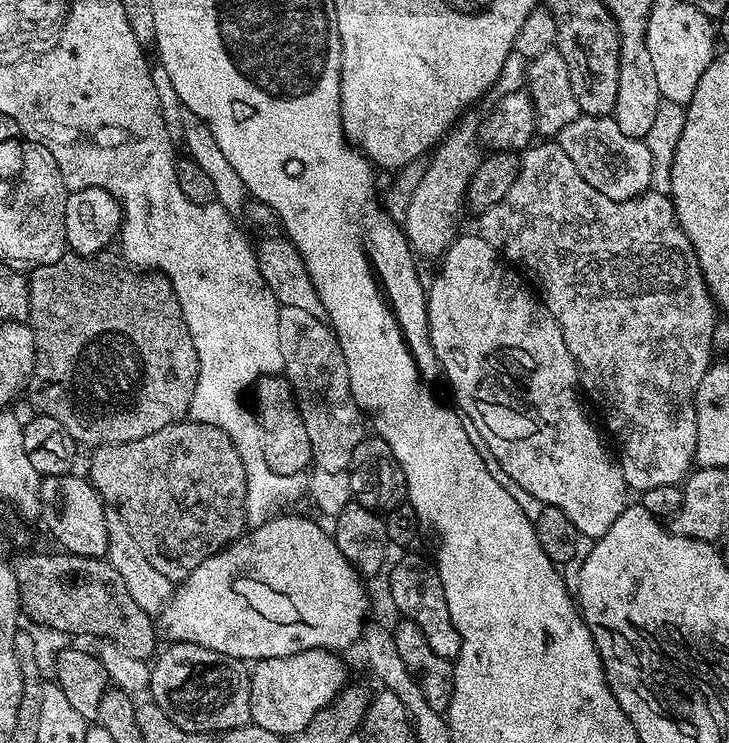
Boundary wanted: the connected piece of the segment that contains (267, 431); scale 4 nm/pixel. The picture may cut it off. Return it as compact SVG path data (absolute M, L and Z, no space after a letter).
M283 375L261 376L254 385L255 391L254 411L262 430L266 466L270 466L274 474L299 477L300 471L306 466L309 467L313 461L309 435L306 434L305 423L302 422L302 414L299 413L291 386Z

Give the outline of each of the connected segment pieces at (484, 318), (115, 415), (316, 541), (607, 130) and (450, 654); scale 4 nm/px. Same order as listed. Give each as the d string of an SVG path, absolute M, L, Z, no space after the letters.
M479 234L464 235L457 235L456 239L452 241L452 245L444 251L444 255L438 264L440 269L437 270L432 284L430 280L426 288L428 338L436 355L439 371L444 371L444 376L448 379L449 386L452 387L452 396L456 399L457 404L455 407L463 413L474 432L474 427L476 427L477 433L475 432L475 435L478 437L479 443L483 445L486 452L486 447L488 447L489 453L487 452L487 455L493 461L496 459L500 463L498 465L499 471L510 474L510 478L514 478L514 482L518 482L518 486L522 486L522 490L534 494L534 498L541 500L545 506L562 510L562 514L566 514L566 518L570 518L570 522L574 522L574 526L580 531L580 535L595 538L606 534L606 530L610 530L614 518L618 518L618 514L622 514L622 510L629 503L630 489L624 480L617 457L613 455L610 448L610 453L608 453L608 448L604 445L605 437L602 435L601 429L599 427L596 429L592 425L592 420L588 417L587 410L584 409L585 401L578 391L578 365L566 346L566 338L562 338L562 330L558 326L558 322L546 310L546 306L541 304L539 295L529 287L525 277L517 269L505 263Z
M65 254L58 262L50 262L46 266L31 269L28 276L28 318L34 330L36 343L36 361L32 377L26 389L26 400L36 407L41 416L58 418L62 426L76 440L77 445L121 444L122 442L138 442L138 438L146 438L146 434L155 434L162 426L177 424L188 416L192 395L198 382L198 352L192 352L192 344L188 344L188 332L184 332L184 324L180 324L180 308L176 308L176 300L172 300L172 292L168 292L168 280L136 280L131 266L116 260L103 260L103 255L80 256Z
M273 515L264 524L257 524L249 527L243 536L232 541L227 548L223 548L218 554L206 558L194 574L190 574L184 580L179 581L178 587L173 591L172 597L168 599L168 604L164 611L159 613L158 628L161 633L164 632L172 642L182 644L197 644L203 648L214 650L218 654L226 654L235 660L245 662L255 662L268 658L283 658L286 655L298 654L300 651L310 651L315 648L324 649L328 652L337 654L343 653L343 648L348 648L352 643L361 639L368 616L368 592L364 589L365 581L362 579L356 567L338 550L333 533L328 532L320 524L315 524L312 520L307 520L304 516L280 516Z
M580 115L559 134L558 143L566 150L566 158L574 162L574 170L611 200L629 200L649 191L652 187L650 150L646 150L643 139L635 140L623 133L612 116Z
M404 556L387 573L388 588L392 591L392 604L401 613L403 619L414 622L422 634L426 634L426 642L430 642L430 650L438 654L438 658L455 661L460 653L462 638L450 618L450 606L446 606L446 594L442 590L442 578L436 572L436 565L431 559L423 560L420 556Z

